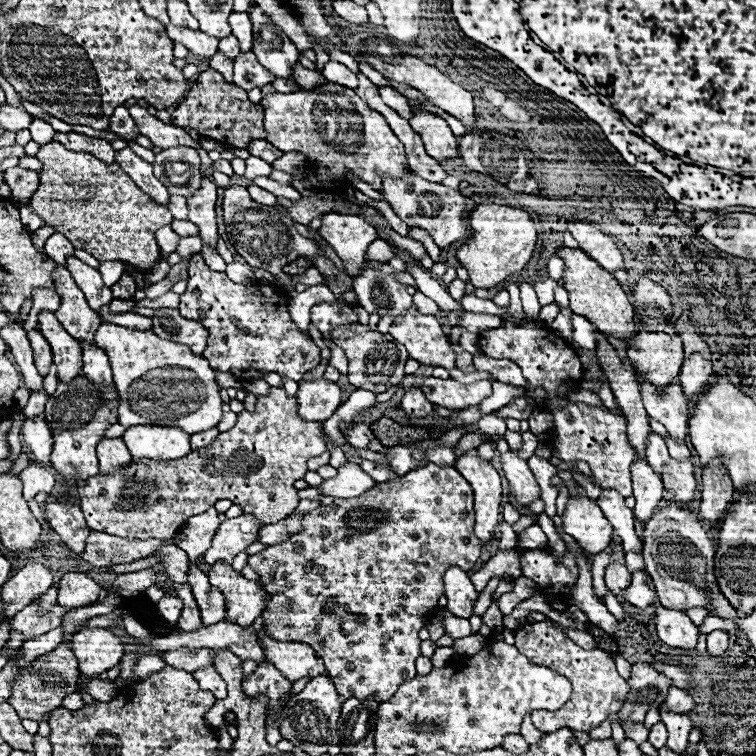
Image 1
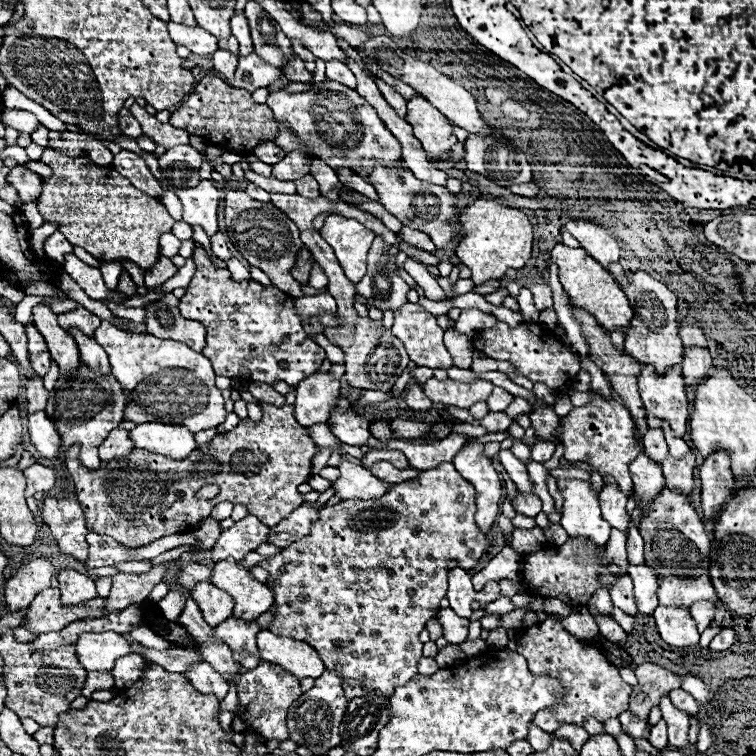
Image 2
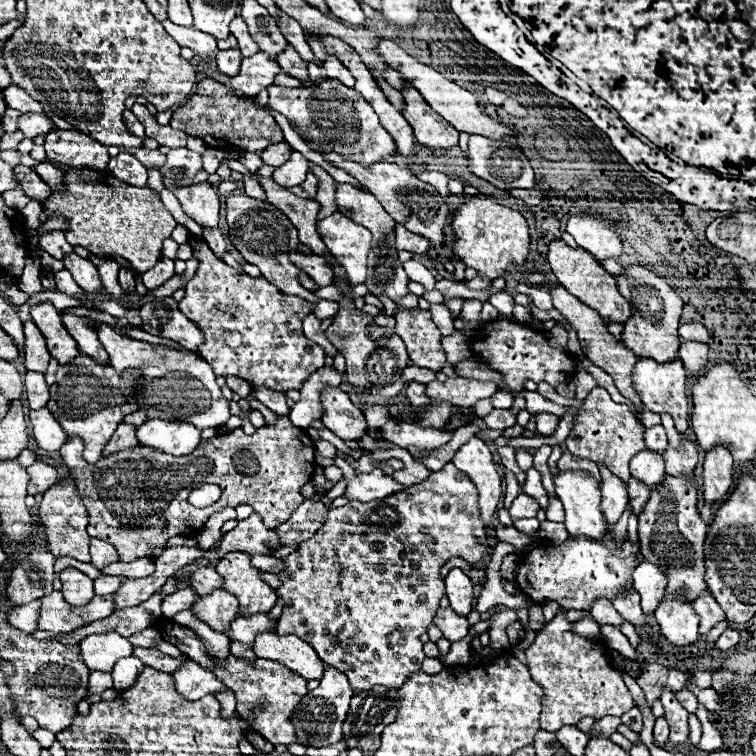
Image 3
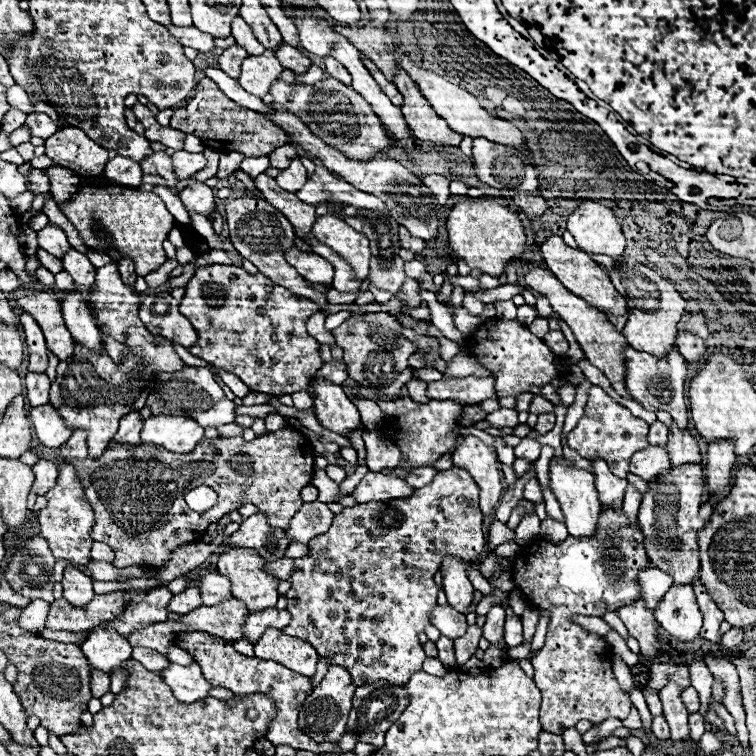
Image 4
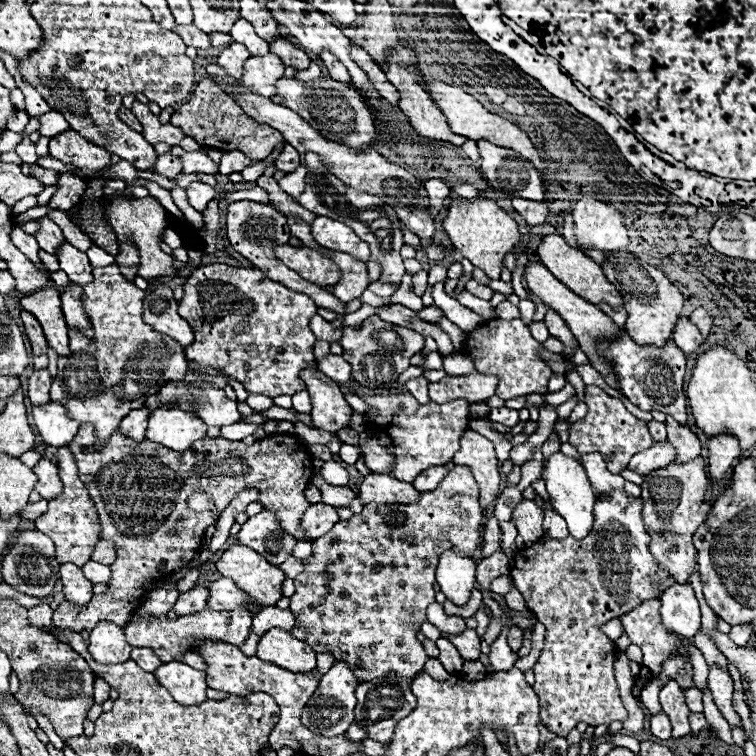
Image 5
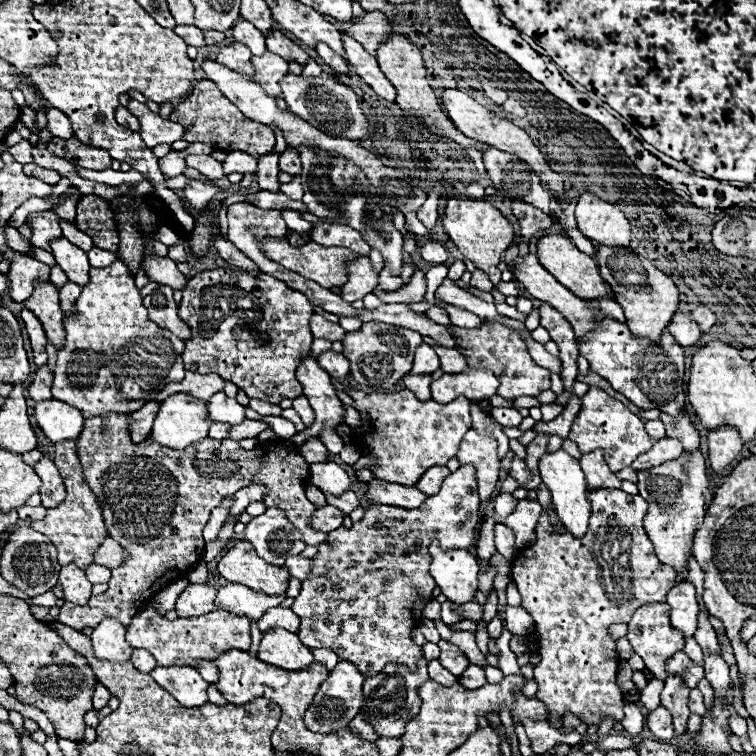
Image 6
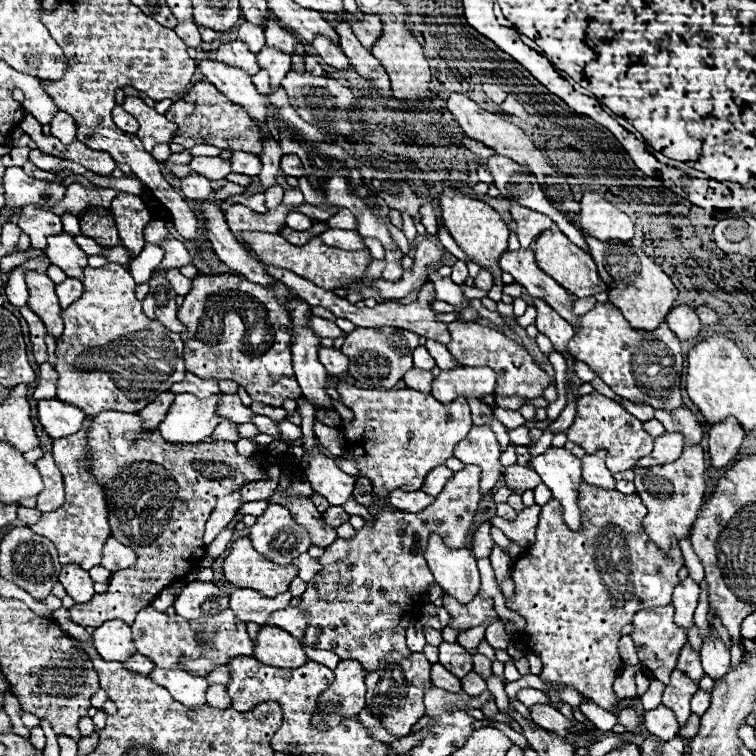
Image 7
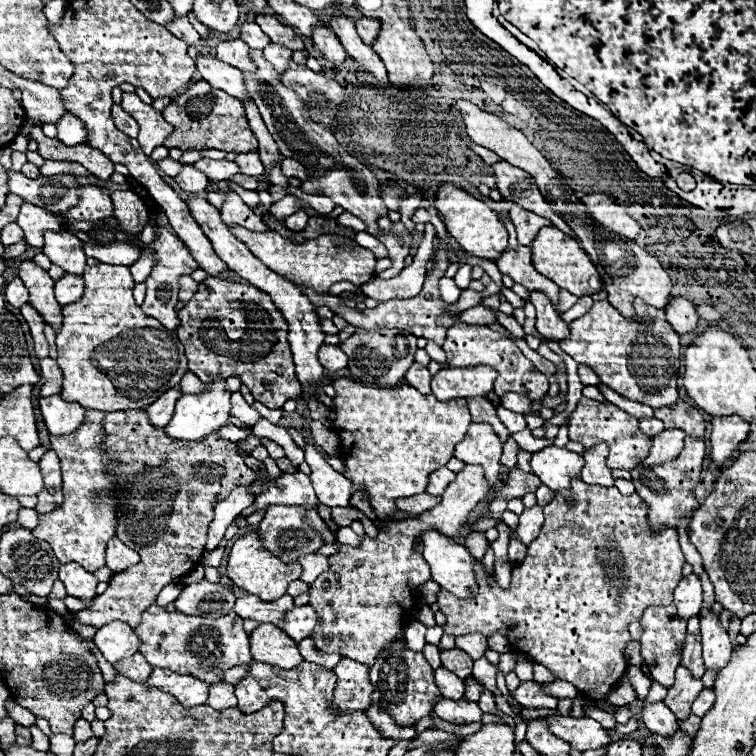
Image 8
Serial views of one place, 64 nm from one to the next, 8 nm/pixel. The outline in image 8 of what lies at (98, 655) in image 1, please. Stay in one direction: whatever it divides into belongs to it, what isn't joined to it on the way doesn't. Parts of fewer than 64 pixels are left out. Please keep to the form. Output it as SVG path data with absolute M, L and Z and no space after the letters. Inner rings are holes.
M114 620L112 624L98 628L94 636L94 644L110 664L134 656L140 648L140 640L134 634L134 630L120 620Z

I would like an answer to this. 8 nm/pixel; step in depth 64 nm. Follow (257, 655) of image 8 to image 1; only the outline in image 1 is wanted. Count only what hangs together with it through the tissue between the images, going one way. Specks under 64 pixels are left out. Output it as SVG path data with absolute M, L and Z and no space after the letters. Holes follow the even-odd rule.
M260 632L264 638L264 654L266 660L272 662L290 682L300 678L314 678L328 674L324 662L316 656L316 652L304 642L278 642L272 640L266 632Z

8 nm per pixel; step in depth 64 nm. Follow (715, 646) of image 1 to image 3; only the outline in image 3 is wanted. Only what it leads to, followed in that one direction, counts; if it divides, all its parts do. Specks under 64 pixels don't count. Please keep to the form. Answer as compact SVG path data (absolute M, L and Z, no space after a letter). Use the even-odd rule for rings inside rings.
M728 628L728 630L724 630L722 632L722 636L716 640L716 648L718 650L730 650L730 648L734 648L736 644L738 644L738 638L740 638L740 634L738 634L738 630L732 630L732 628Z

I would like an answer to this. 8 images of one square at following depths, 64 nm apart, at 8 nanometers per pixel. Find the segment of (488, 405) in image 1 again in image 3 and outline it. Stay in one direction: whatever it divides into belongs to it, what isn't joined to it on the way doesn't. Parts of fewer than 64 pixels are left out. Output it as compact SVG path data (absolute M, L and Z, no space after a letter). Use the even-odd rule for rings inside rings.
M498 390L496 396L492 396L494 408L510 408L512 402L514 402L514 396L508 394L508 392L502 392L502 390Z

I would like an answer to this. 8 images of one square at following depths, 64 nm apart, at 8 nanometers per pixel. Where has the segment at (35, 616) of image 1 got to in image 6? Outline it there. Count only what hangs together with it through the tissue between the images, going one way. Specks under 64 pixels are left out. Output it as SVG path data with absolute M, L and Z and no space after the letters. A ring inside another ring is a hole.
M110 416L104 428L102 418L84 422L78 436L78 460L84 480L100 502L108 536L118 540L128 558L112 568L110 588L100 596L92 596L86 606L60 606L58 622L74 630L96 628L100 620L114 618L128 626L130 620L148 604L148 600L168 582L184 576L204 554L202 528L210 518L210 510L220 506L240 488L260 484L266 486L264 504L286 512L288 522L302 532L306 544L320 544L326 532L308 528L308 516L314 504L304 496L310 464L294 444L284 440L266 442L254 450L244 450L234 440L204 438L184 450L164 448L154 440L134 444L128 436L128 416Z

